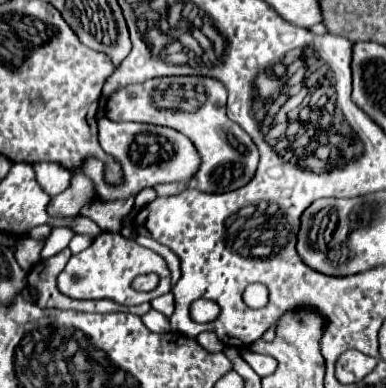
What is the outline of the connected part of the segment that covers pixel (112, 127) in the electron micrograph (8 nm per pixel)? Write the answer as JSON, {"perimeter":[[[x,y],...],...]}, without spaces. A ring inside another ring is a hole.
{"perimeter":[[[104,115],[97,117],[97,124],[98,140],[101,149],[105,153],[113,155],[121,163],[121,167],[123,167],[123,183],[113,186],[107,185],[103,181],[101,161],[97,161],[97,159],[85,161],[83,173],[93,181],[95,193],[97,193],[99,199],[117,201],[117,199],[133,197],[142,189],[155,187],[159,183],[187,182],[191,177],[195,177],[195,173],[197,173],[197,169],[201,165],[201,157],[199,157],[195,145],[183,133],[177,133],[175,129],[161,127],[161,125],[149,125],[149,123],[118,123],[107,119]],[[155,157],[165,157],[165,159],[170,157],[170,159],[166,162],[155,163],[153,161]]]}

